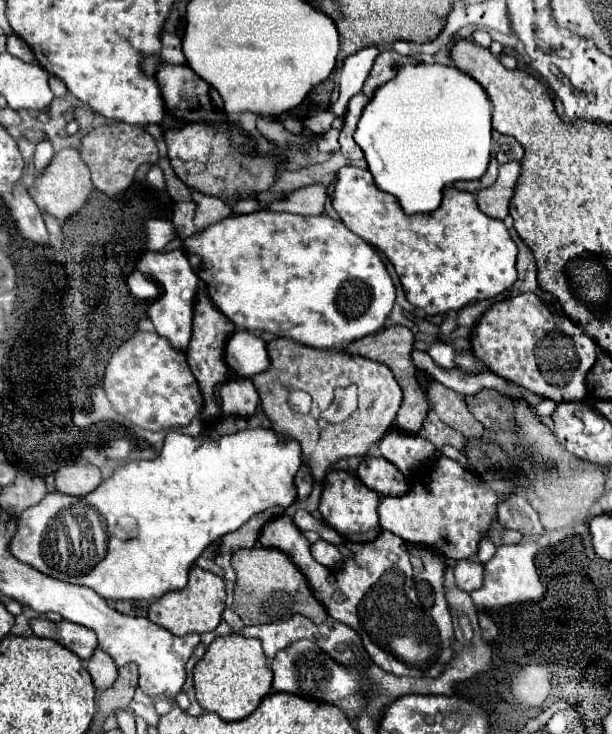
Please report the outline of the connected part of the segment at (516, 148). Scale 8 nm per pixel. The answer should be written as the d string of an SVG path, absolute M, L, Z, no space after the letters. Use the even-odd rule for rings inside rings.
M500 135L498 143L496 143L496 159L498 159L498 163L520 161L522 159L522 145L514 137Z

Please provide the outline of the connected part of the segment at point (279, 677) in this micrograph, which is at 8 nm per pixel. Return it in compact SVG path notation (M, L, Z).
M300 639L292 643L290 647L282 649L274 661L272 661L272 671L274 671L274 689L276 691L286 691L286 693L296 693L302 697L312 697L324 703L338 705L344 709L348 717L354 717L360 709L364 709L364 697L360 695L360 685L364 677L356 669L348 669L332 661L312 639Z

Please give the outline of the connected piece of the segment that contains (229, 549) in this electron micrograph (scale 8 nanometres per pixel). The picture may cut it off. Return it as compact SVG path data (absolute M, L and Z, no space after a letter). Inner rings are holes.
M268 509L260 515L254 515L252 519L248 519L248 523L244 523L244 527L224 535L220 547L218 547L218 555L220 553L234 553L242 547L252 549L256 545L256 539L260 535L260 529L268 523L268 519L272 519L274 515L282 515L282 509Z

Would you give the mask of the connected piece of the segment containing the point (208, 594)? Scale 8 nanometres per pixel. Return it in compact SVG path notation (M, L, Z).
M192 567L190 581L184 589L172 591L164 595L164 599L158 599L148 609L148 619L158 623L160 627L172 631L174 635L186 635L186 633L208 633L214 631L222 619L222 611L226 605L226 589L224 579L212 571L204 571L200 567Z

